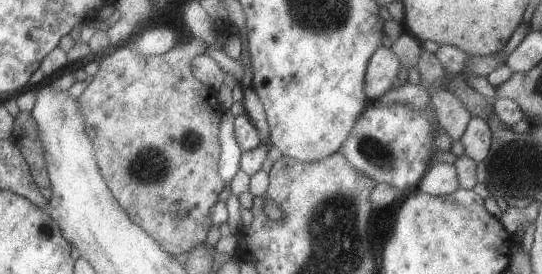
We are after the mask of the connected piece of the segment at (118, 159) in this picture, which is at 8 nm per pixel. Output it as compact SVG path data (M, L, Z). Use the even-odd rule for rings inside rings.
M198 37L155 56L121 47L112 55L101 58L99 72L87 92L79 98L81 112L87 120L87 134L95 144L97 160L109 188L121 206L128 210L133 222L174 257L190 253L207 240L209 230L214 226L213 206L219 202L219 194L227 189L219 174L223 150L220 132L225 109L217 99L217 90L201 82L191 65L191 60L204 55L208 47L209 44Z

